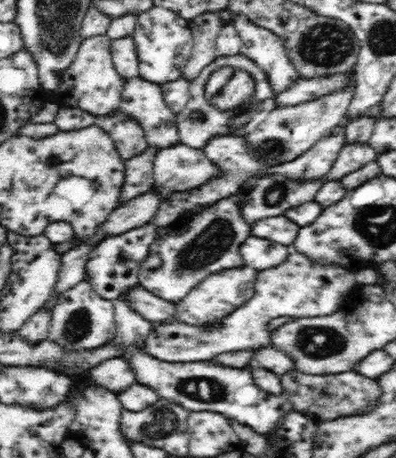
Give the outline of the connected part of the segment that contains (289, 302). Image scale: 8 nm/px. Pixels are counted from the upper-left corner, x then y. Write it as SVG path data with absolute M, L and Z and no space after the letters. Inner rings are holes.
M297 251L292 252L287 261L279 263L279 267L260 270L254 281L254 294L229 315L205 325L189 325L182 321L154 323L141 348L153 358L175 365L176 362L206 362L222 353L257 351L272 345L272 331L269 331L271 319L334 314L341 310L343 299L358 283L353 268L335 263L315 263Z

